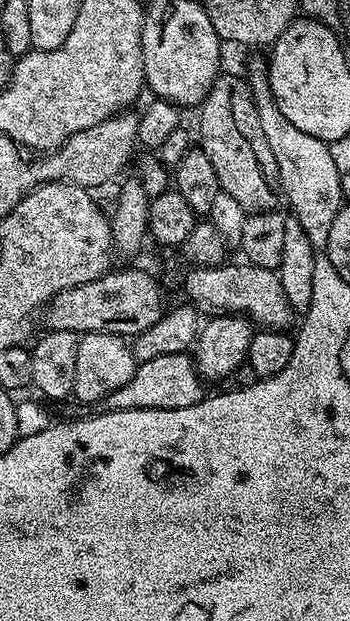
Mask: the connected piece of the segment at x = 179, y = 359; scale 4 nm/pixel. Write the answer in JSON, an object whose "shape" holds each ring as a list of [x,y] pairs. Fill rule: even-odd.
{"shape":[[[189,352],[179,354],[163,354],[163,358],[151,358],[138,363],[131,382],[119,386],[115,394],[107,394],[107,398],[99,404],[104,411],[118,412],[119,410],[183,410],[183,406],[195,406],[207,395],[197,368],[193,364]]]}

